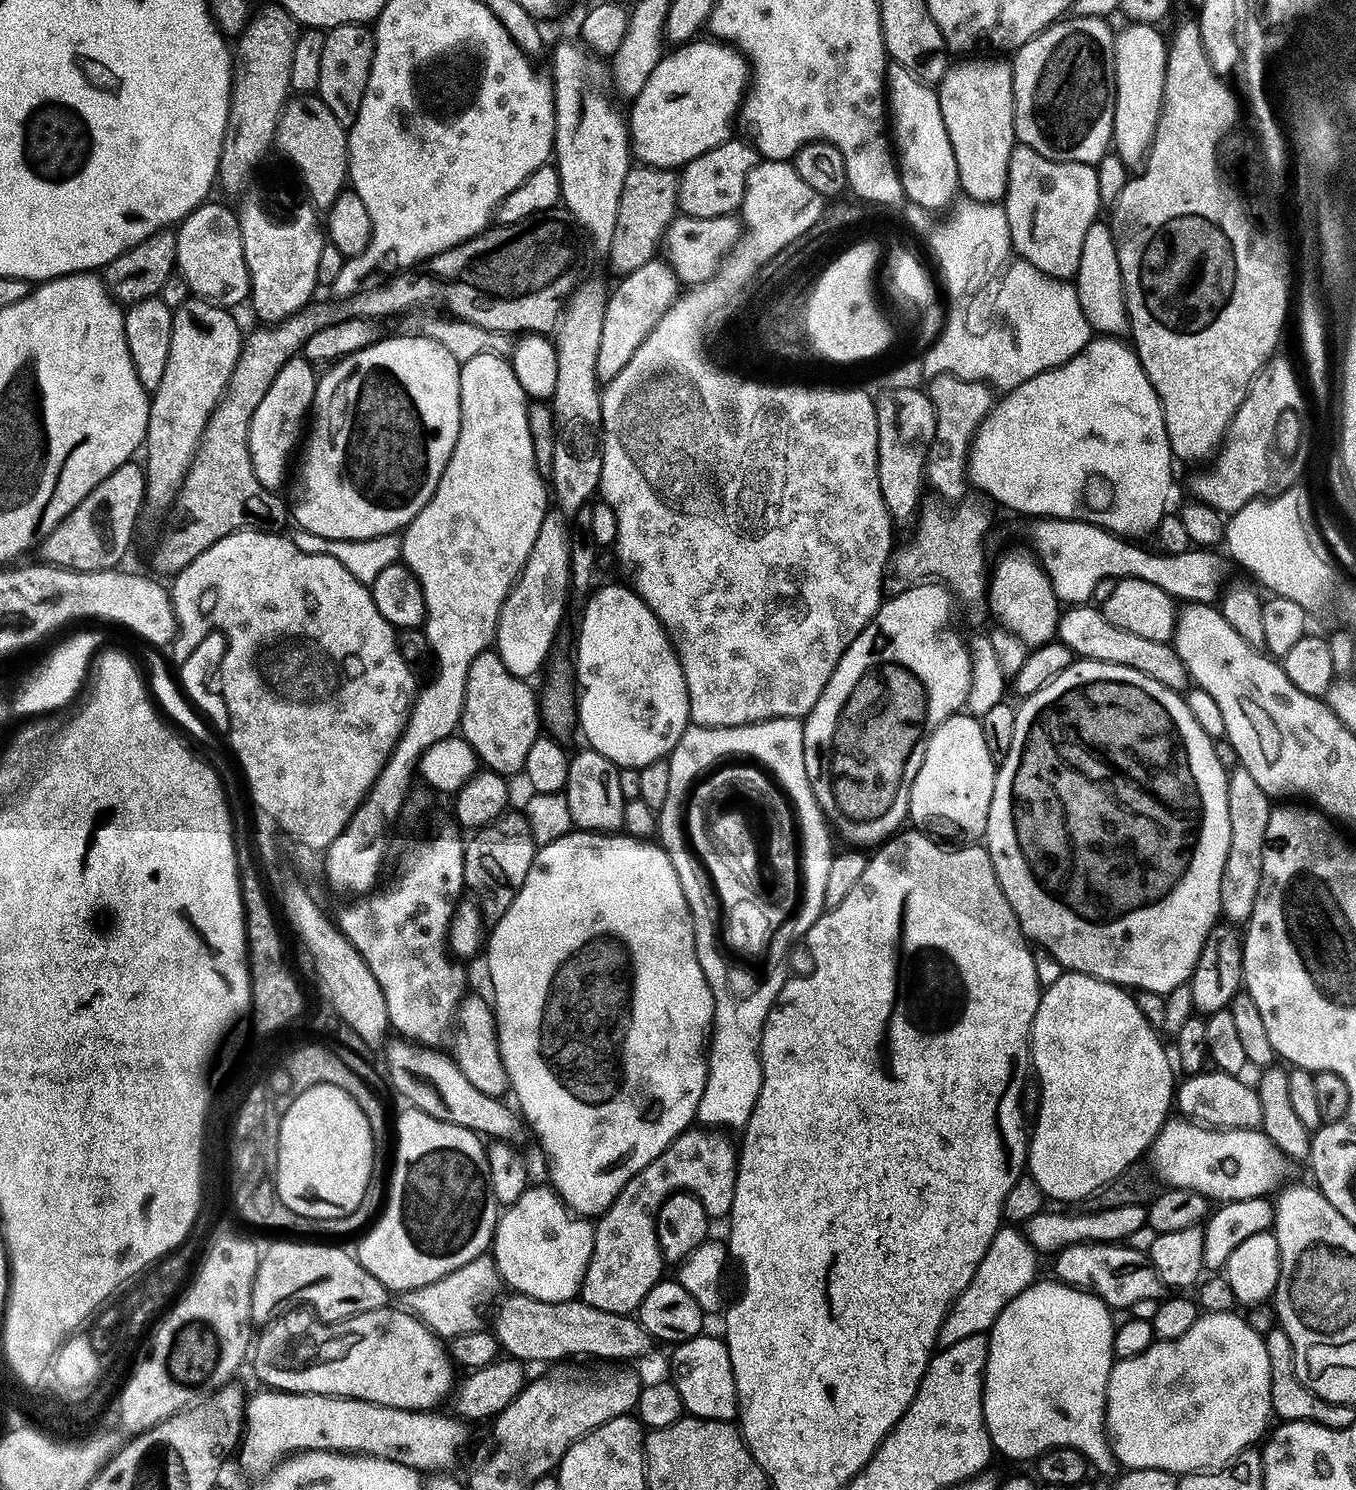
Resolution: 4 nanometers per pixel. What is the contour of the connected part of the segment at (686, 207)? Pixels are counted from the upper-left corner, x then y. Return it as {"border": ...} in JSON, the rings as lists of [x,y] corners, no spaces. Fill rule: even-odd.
{"border":[[[729,138],[723,144],[698,154],[678,172],[678,208],[683,215],[694,218],[718,218],[733,215],[744,200],[746,178],[758,162],[758,153],[747,139]]]}

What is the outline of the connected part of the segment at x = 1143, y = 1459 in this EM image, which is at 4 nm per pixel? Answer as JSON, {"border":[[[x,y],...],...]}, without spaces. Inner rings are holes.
{"border":[[[1235,1311],[1204,1312],[1182,1338],[1173,1340],[1156,1340],[1148,1349],[1133,1357],[1117,1359],[1110,1370],[1108,1379],[1108,1397],[1104,1407],[1104,1422],[1106,1425],[1106,1440],[1113,1452],[1125,1465],[1125,1469],[1153,1468],[1173,1474],[1186,1472],[1210,1472],[1224,1467],[1244,1448],[1253,1447],[1269,1431],[1268,1419],[1273,1419],[1272,1399],[1270,1398],[1270,1354],[1266,1354],[1265,1337],[1248,1325],[1243,1315],[1235,1316]]]}

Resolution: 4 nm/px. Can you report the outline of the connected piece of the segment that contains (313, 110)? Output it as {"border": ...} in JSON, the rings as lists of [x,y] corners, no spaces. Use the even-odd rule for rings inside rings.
{"border":[[[296,94],[284,105],[282,114],[278,118],[276,138],[274,141],[275,151],[280,151],[290,163],[296,167],[300,180],[304,183],[303,195],[307,196],[313,208],[327,210],[333,202],[340,197],[349,183],[348,178],[348,128],[334,114],[330,114],[330,106],[320,100],[316,94]]]}

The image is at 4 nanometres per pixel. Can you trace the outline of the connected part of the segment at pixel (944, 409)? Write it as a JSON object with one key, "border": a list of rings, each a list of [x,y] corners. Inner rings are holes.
{"border":[[[950,373],[929,379],[926,391],[936,411],[936,433],[928,451],[928,464],[924,468],[926,484],[941,496],[937,496],[941,501],[962,500],[970,488],[968,452],[972,449],[972,439],[980,423],[994,407],[994,392],[983,380],[966,381]]]}

